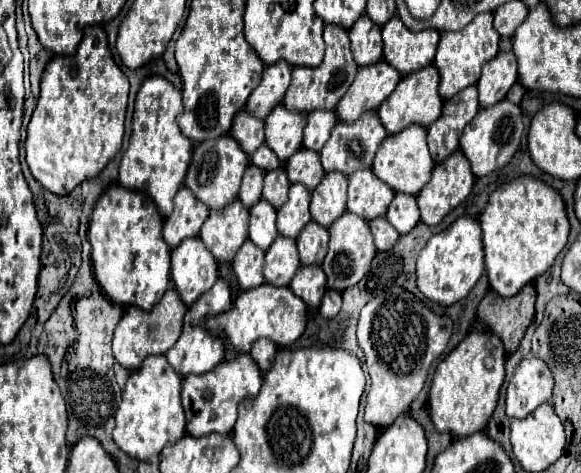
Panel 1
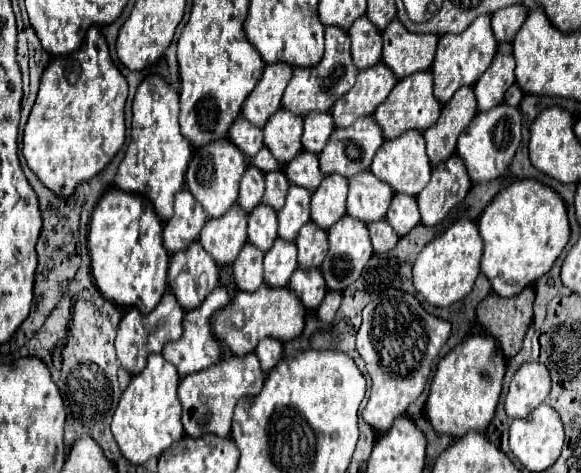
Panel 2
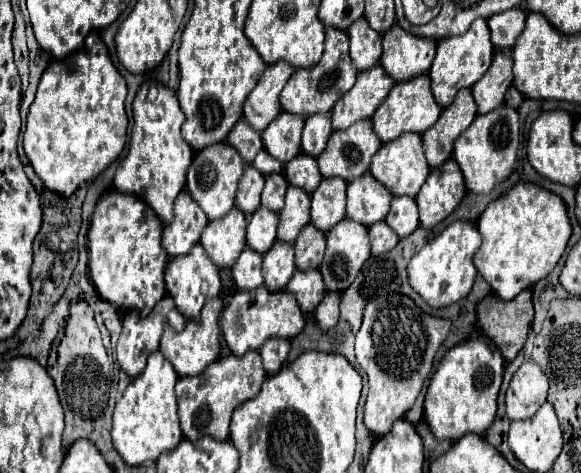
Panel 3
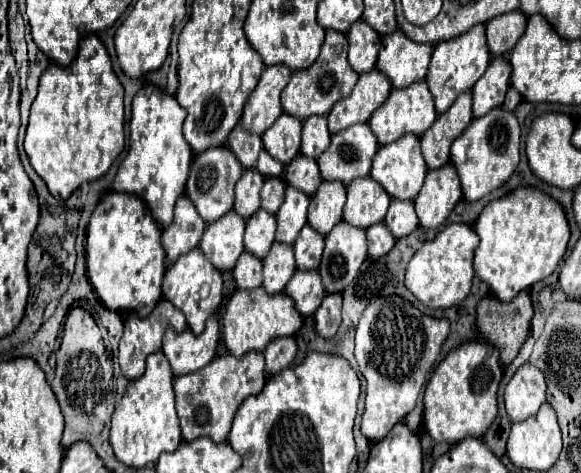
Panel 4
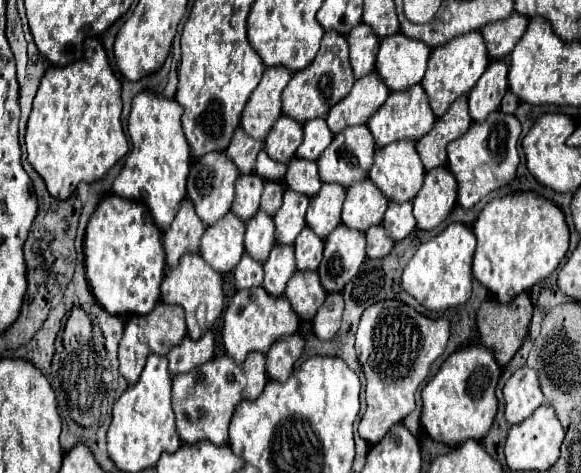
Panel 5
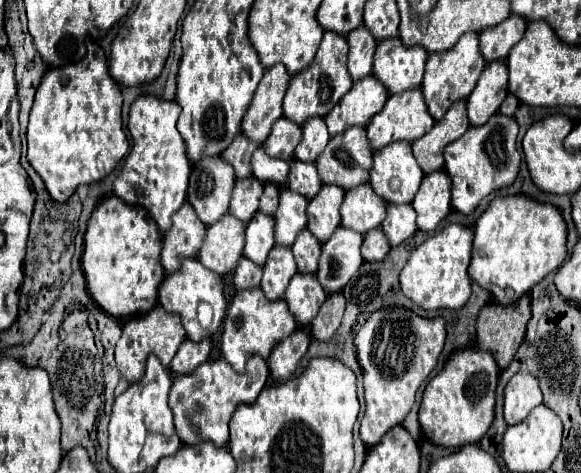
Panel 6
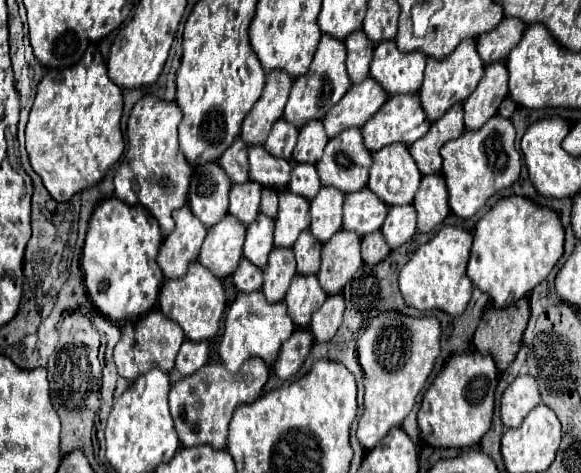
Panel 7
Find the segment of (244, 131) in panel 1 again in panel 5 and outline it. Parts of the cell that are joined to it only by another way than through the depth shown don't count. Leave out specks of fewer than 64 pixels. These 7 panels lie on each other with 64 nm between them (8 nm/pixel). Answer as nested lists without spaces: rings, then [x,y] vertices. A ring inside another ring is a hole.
[[[238,126],[236,132],[234,132],[234,136],[232,136],[230,146],[226,148],[226,154],[234,160],[234,164],[240,170],[240,174],[250,174],[254,170],[256,156],[258,156],[258,152],[262,148],[264,148],[262,140],[256,140],[256,138],[248,136],[244,132],[244,128]]]

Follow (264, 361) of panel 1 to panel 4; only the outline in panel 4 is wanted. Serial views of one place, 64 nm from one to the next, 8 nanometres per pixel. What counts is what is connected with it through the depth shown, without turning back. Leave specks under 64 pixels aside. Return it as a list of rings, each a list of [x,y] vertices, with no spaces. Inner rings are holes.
[[[276,338],[276,340],[272,340],[272,344],[268,344],[268,348],[264,348],[262,354],[266,358],[268,376],[274,376],[292,364],[294,354],[296,354],[296,340],[294,338]]]

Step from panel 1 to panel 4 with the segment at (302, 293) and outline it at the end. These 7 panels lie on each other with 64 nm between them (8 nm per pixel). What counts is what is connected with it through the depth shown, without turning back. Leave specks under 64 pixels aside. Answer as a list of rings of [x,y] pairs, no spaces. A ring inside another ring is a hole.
[[[296,270],[290,282],[286,284],[284,292],[296,302],[296,308],[302,316],[314,314],[322,304],[322,298],[326,296],[318,270],[308,270],[308,272]]]

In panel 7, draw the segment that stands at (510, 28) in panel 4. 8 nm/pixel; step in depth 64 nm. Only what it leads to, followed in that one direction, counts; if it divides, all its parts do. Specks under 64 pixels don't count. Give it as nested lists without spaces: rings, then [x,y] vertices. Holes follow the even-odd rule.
[[[504,18],[492,32],[484,32],[484,36],[476,38],[480,58],[486,64],[506,60],[508,52],[520,42],[524,30],[526,30],[526,24],[522,20]]]

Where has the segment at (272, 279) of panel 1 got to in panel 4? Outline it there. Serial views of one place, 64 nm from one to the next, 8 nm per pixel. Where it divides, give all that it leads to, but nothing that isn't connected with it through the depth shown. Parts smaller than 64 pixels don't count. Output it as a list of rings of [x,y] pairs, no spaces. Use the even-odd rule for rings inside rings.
[[[274,242],[262,262],[264,262],[264,288],[266,288],[266,292],[268,294],[284,292],[284,286],[288,284],[288,280],[296,272],[292,246]]]

